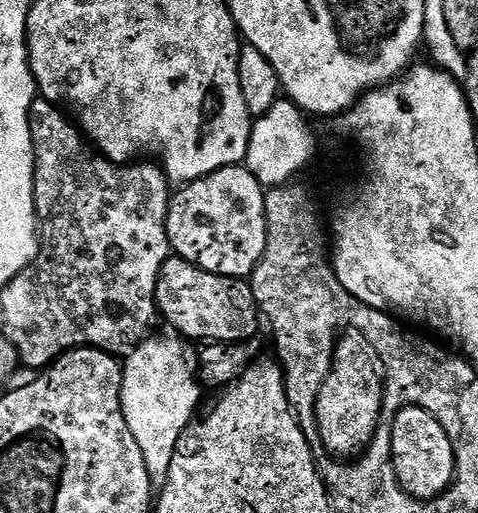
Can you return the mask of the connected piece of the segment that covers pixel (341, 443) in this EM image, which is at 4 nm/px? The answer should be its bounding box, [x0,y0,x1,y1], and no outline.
[315,329,385,460]

